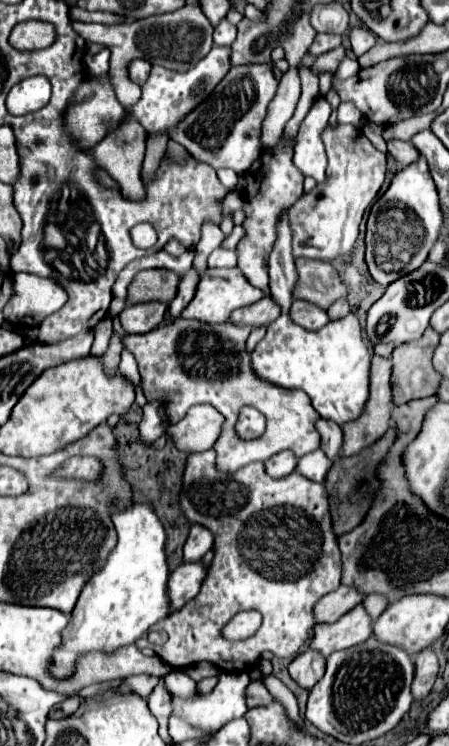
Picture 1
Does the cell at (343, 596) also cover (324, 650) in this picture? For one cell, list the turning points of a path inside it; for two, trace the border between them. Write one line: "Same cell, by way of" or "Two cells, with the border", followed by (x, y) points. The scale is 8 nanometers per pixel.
Two cells, with the border (317, 624), (335, 623), (350, 609), (363, 603)

